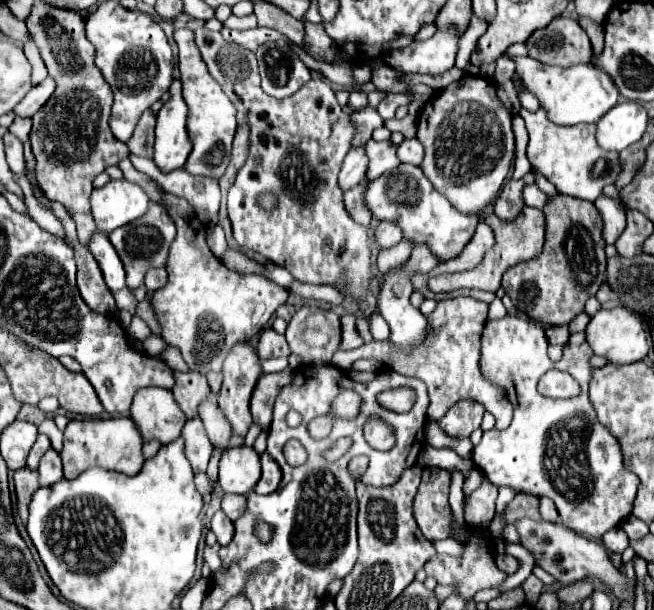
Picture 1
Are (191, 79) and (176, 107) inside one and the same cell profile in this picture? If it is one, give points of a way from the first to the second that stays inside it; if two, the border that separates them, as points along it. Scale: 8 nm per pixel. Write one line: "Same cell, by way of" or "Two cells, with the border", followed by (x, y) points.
Two cells, with the border (180, 79), (183, 97), (188, 109), (186, 130), (192, 143), (192, 151), (183, 169)

